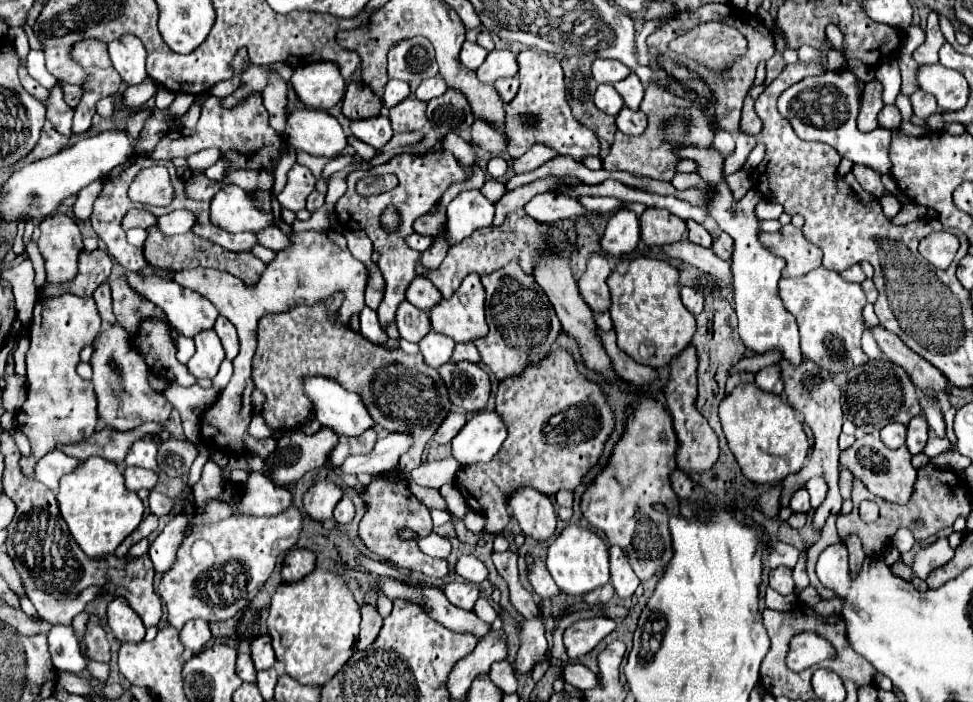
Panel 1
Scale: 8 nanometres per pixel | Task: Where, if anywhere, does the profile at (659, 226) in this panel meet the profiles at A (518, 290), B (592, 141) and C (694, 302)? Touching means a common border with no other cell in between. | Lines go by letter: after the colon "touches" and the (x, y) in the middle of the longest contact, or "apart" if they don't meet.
A: apart
B: apart
C: apart

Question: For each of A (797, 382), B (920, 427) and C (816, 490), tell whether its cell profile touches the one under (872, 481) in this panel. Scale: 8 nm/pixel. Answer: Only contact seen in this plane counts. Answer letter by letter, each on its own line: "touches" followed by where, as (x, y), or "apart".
A: touches (839, 459)
B: touches (908, 449)
C: apart

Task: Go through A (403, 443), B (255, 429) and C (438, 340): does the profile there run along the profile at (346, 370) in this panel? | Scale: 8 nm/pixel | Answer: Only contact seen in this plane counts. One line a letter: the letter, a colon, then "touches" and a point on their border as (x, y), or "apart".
A: touches (412, 442)
B: touches (266, 423)
C: touches (426, 362)

